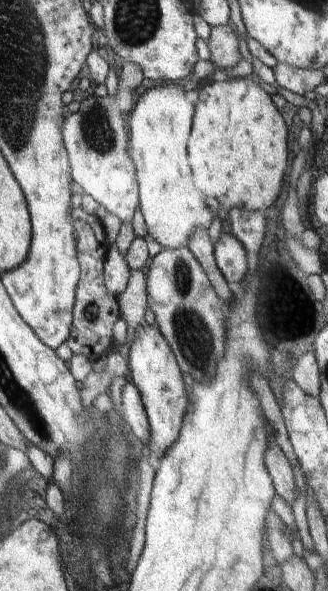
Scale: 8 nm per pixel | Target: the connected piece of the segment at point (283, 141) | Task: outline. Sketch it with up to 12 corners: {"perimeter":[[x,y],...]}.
{"perimeter":[[251,77],[199,89],[187,161],[221,209],[263,213],[287,115]]}

